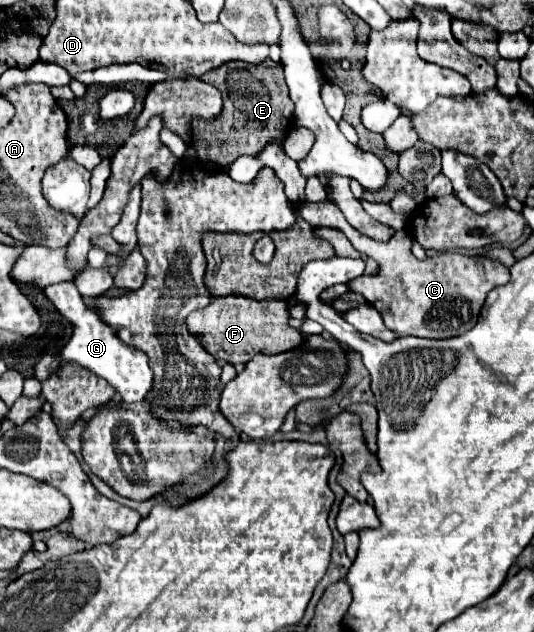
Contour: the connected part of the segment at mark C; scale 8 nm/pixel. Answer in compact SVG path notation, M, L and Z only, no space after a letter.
M331 201L299 205L299 213L313 227L335 227L349 233L351 245L359 253L367 253L379 263L375 277L357 277L347 283L349 291L361 293L377 311L381 311L385 325L397 335L415 335L427 339L449 339L467 333L479 317L485 297L491 289L509 283L509 269L491 259L475 259L459 253L443 253L419 261L411 253L411 235L395 233L389 241L379 243L361 235L347 223L341 209Z

